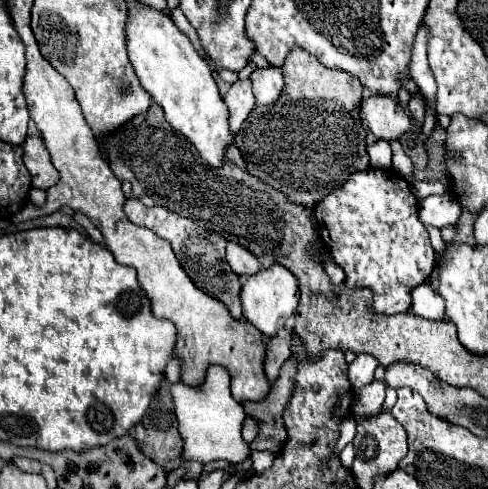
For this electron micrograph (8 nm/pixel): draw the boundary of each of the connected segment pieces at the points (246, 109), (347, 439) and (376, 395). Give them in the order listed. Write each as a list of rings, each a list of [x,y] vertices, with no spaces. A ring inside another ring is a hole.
[[[241,79],[231,85],[231,89],[225,95],[225,103],[229,107],[229,125],[231,131],[237,133],[255,107],[255,97],[251,91],[251,79]]]
[[[347,415],[339,425],[339,439],[333,445],[333,455],[339,455],[347,443],[351,443],[355,437],[355,417]]]
[[[373,381],[367,387],[361,387],[353,393],[353,413],[359,415],[373,415],[383,407],[387,385],[383,381]]]

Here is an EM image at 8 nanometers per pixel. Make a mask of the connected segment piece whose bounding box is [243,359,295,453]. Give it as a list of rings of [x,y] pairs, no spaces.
[[[289,359],[281,369],[279,379],[273,383],[267,399],[263,399],[255,405],[243,403],[245,413],[249,417],[253,417],[259,425],[257,437],[249,443],[251,449],[271,451],[271,453],[279,453],[283,449],[283,445],[287,441],[287,433],[285,433],[281,415],[283,415],[283,409],[293,391],[293,377],[295,377],[295,361]]]

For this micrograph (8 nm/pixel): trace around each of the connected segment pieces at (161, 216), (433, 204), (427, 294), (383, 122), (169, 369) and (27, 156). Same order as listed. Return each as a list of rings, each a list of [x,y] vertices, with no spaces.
[[[127,199],[125,201],[125,215],[129,217],[131,223],[135,225],[143,225],[149,227],[151,231],[155,231],[159,237],[167,239],[183,267],[183,271],[189,275],[189,279],[207,295],[219,299],[231,313],[233,319],[241,319],[241,301],[239,301],[239,293],[241,293],[241,283],[239,283],[239,275],[235,275],[231,271],[231,267],[227,265],[225,259],[225,237],[221,237],[219,233],[211,233],[205,229],[199,229],[191,219],[179,217],[173,211],[167,211],[165,207],[145,207],[139,199]]]
[[[451,193],[431,195],[419,201],[419,219],[425,225],[433,225],[439,229],[447,225],[457,227],[459,217],[461,217],[461,205]]]
[[[429,283],[415,287],[413,303],[411,303],[409,311],[419,317],[425,317],[425,319],[445,319],[443,297],[439,293],[435,293]]]
[[[373,95],[361,101],[361,113],[379,139],[399,139],[411,129],[411,119],[395,97]]]
[[[173,358],[167,365],[165,374],[166,379],[171,383],[176,383],[180,380],[180,361],[178,358]]]
[[[29,135],[25,139],[25,143],[23,143],[23,161],[25,161],[25,167],[29,169],[29,173],[33,177],[33,187],[49,189],[59,179],[57,169],[53,167],[51,157],[45,149],[45,143],[39,135]]]

